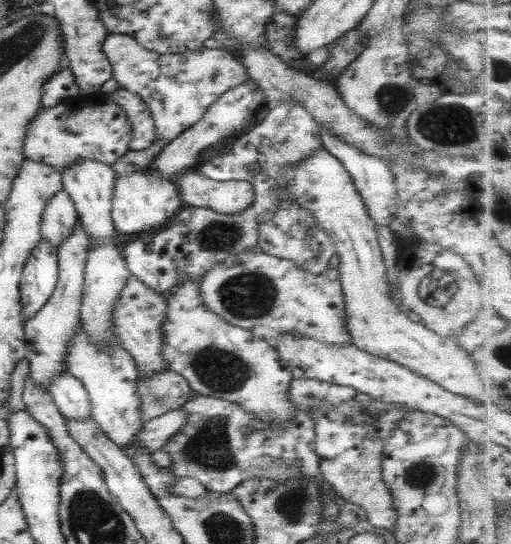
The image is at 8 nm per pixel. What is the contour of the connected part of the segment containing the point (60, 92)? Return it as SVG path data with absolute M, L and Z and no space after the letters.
M63 63L62 68L45 83L41 96L42 108L55 107L68 98L79 96L79 93L81 90L77 86L73 72Z

